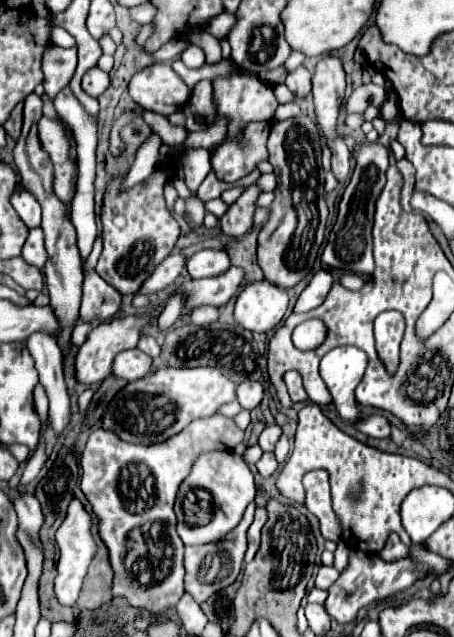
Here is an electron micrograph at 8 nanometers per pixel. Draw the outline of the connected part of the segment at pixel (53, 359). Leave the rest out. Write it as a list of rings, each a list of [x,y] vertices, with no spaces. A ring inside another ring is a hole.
[[[37,330],[27,340],[29,352],[35,358],[35,368],[39,372],[39,382],[45,386],[49,396],[49,416],[51,416],[51,428],[59,434],[71,418],[69,410],[69,396],[65,388],[63,378],[63,356],[57,346],[57,340],[53,334],[47,334],[47,330]]]

